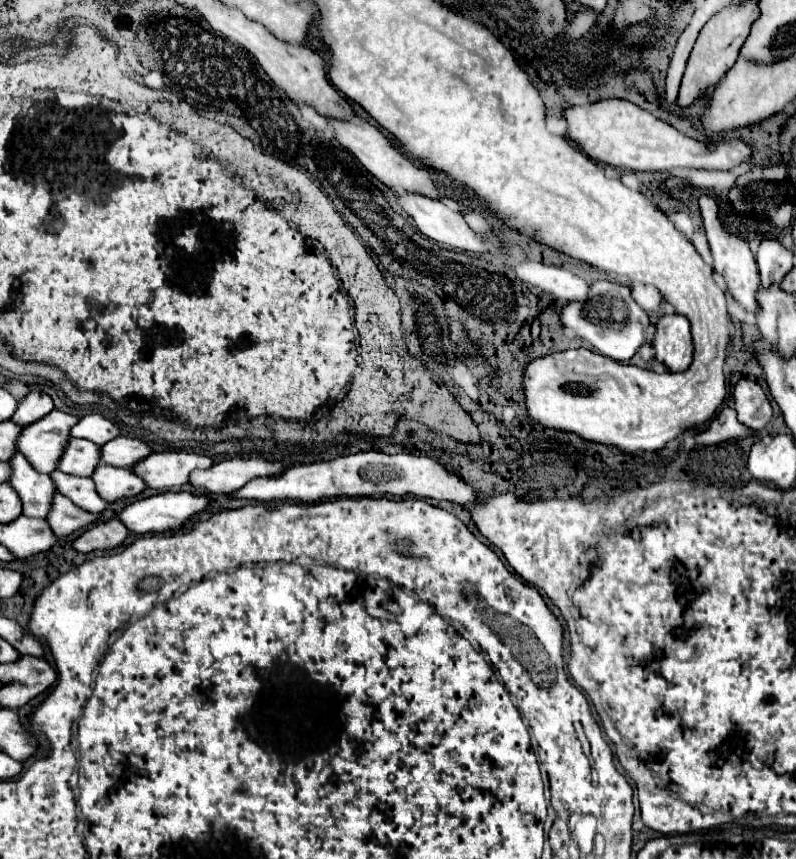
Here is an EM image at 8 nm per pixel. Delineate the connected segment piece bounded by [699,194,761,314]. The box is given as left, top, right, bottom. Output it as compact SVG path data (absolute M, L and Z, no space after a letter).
M699 196L699 210L701 210L701 218L703 218L703 224L705 224L705 234L707 234L707 240L709 240L709 246L711 246L711 252L713 252L713 268L719 276L723 276L731 296L745 308L745 312L755 312L757 310L757 300L755 300L755 292L757 288L761 286L759 282L759 270L757 270L757 264L755 264L755 256L747 244L745 238L737 236L737 234L731 234L727 230L727 226L723 224L721 220L721 212L719 212L719 202L717 198L713 196Z

